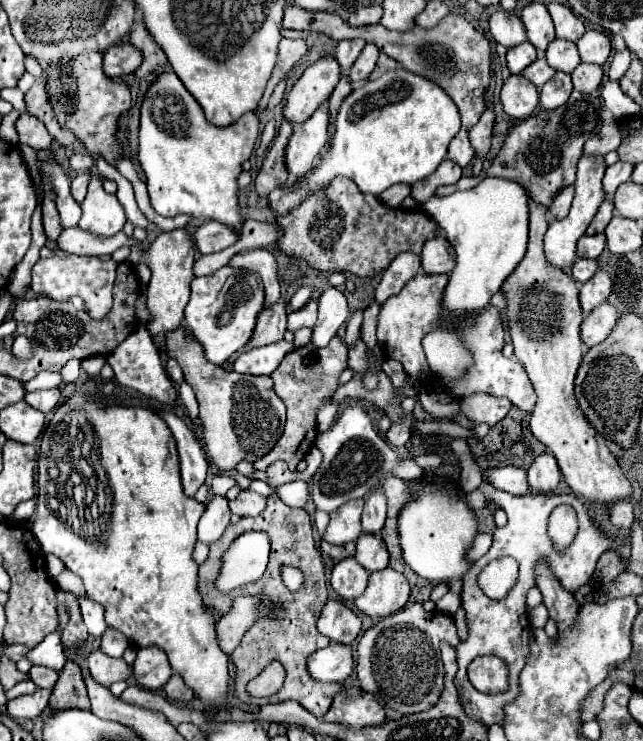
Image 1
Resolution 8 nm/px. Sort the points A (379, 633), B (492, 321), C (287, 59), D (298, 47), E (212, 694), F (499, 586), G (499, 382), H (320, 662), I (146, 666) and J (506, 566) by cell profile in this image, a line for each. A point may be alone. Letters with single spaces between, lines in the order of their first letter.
A
B G
C D
E
F J
H
I

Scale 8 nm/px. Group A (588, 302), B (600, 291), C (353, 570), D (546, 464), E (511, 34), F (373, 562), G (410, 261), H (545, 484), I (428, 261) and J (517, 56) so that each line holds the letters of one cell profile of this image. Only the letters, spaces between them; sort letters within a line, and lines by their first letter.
A B
C
D H
E
F
G
I
J

